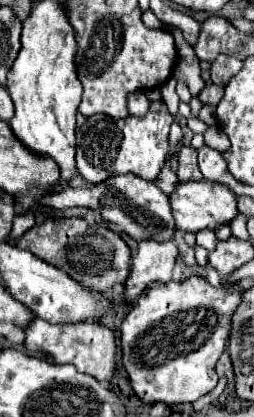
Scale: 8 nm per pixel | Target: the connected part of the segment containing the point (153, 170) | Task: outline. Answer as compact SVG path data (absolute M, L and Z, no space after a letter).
M154 101L144 117L112 119L104 113L92 115L78 131L76 165L78 173L90 183L102 183L114 175L134 173L146 181L154 181L164 165L168 153L168 131L174 117L168 113L164 101Z

